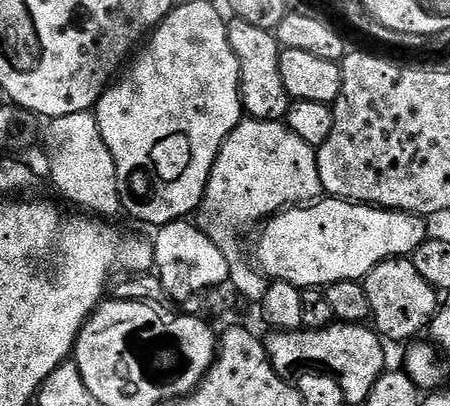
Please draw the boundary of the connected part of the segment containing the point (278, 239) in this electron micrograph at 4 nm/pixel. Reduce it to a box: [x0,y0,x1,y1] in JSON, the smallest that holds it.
[255,196,427,290]

